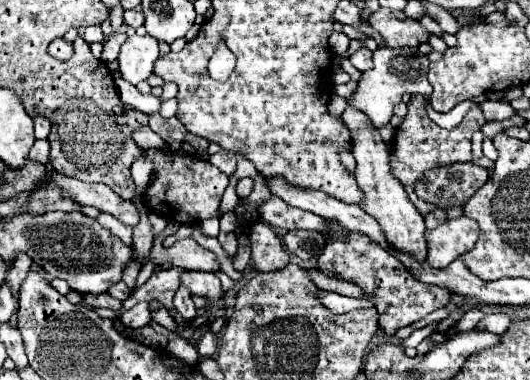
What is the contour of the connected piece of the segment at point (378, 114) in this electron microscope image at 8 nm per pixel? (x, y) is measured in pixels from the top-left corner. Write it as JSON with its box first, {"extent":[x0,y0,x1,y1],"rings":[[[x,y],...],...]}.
{"extent":[349,47,433,129],"rings":[[[377,47],[373,51],[373,69],[363,71],[357,83],[357,91],[349,101],[349,105],[361,109],[371,119],[371,123],[379,129],[389,123],[393,115],[393,107],[401,103],[403,93],[413,93],[423,97],[431,95],[433,87],[427,83],[427,67],[429,67],[429,59],[417,47],[397,47],[397,49]]]}

